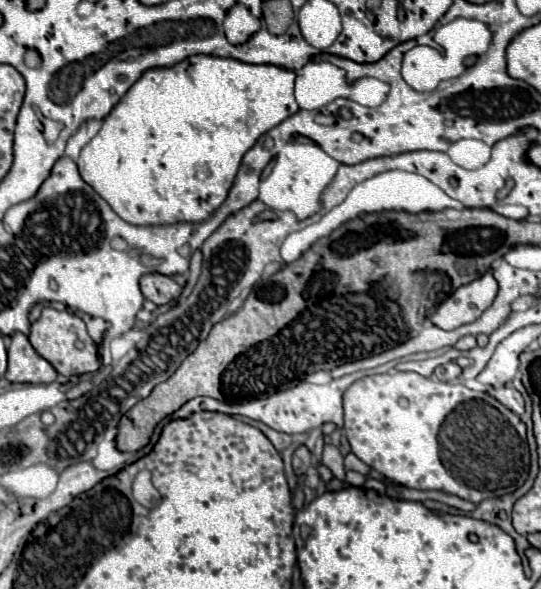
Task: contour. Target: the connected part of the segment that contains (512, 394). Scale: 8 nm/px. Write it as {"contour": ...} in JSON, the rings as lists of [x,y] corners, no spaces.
{"contour":[[[501,387],[501,389],[497,389],[493,393],[493,397],[497,401],[501,401],[505,407],[509,407],[513,413],[517,413],[517,415],[523,415],[525,413],[523,395],[517,389],[513,389],[513,387]]]}

